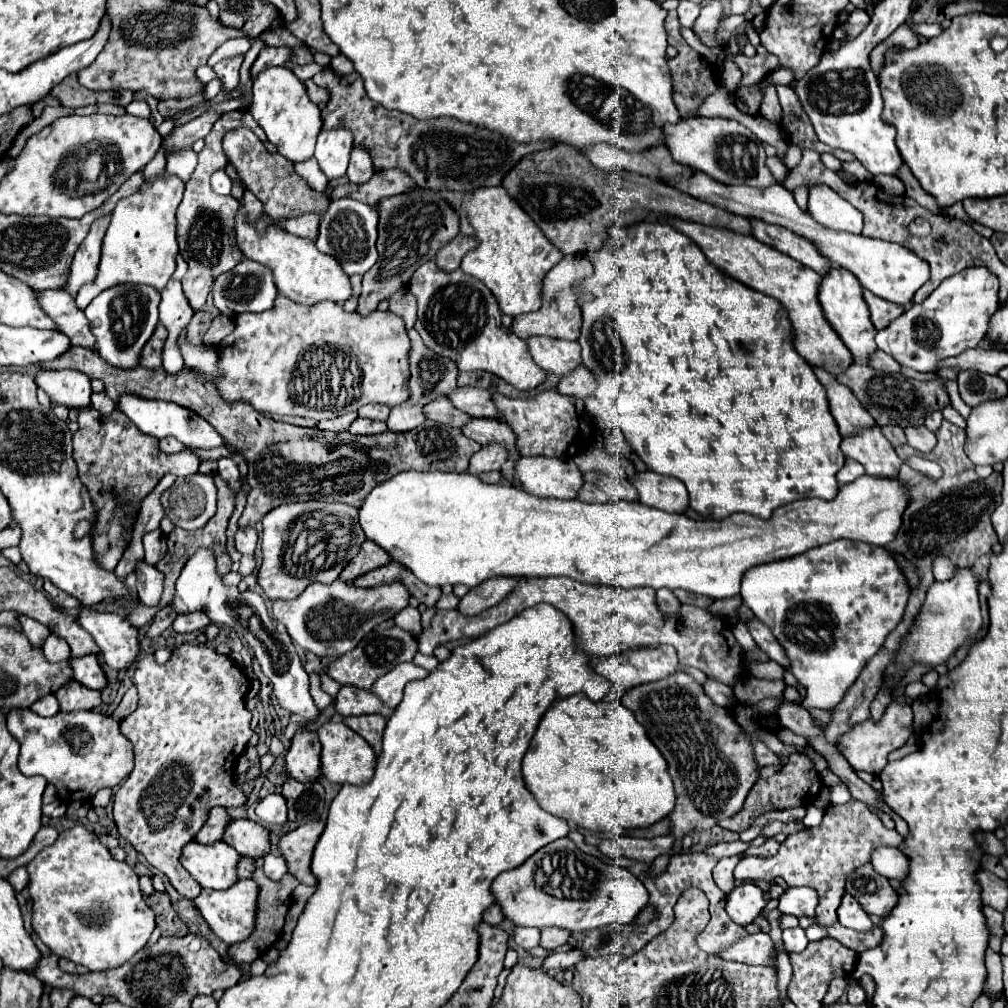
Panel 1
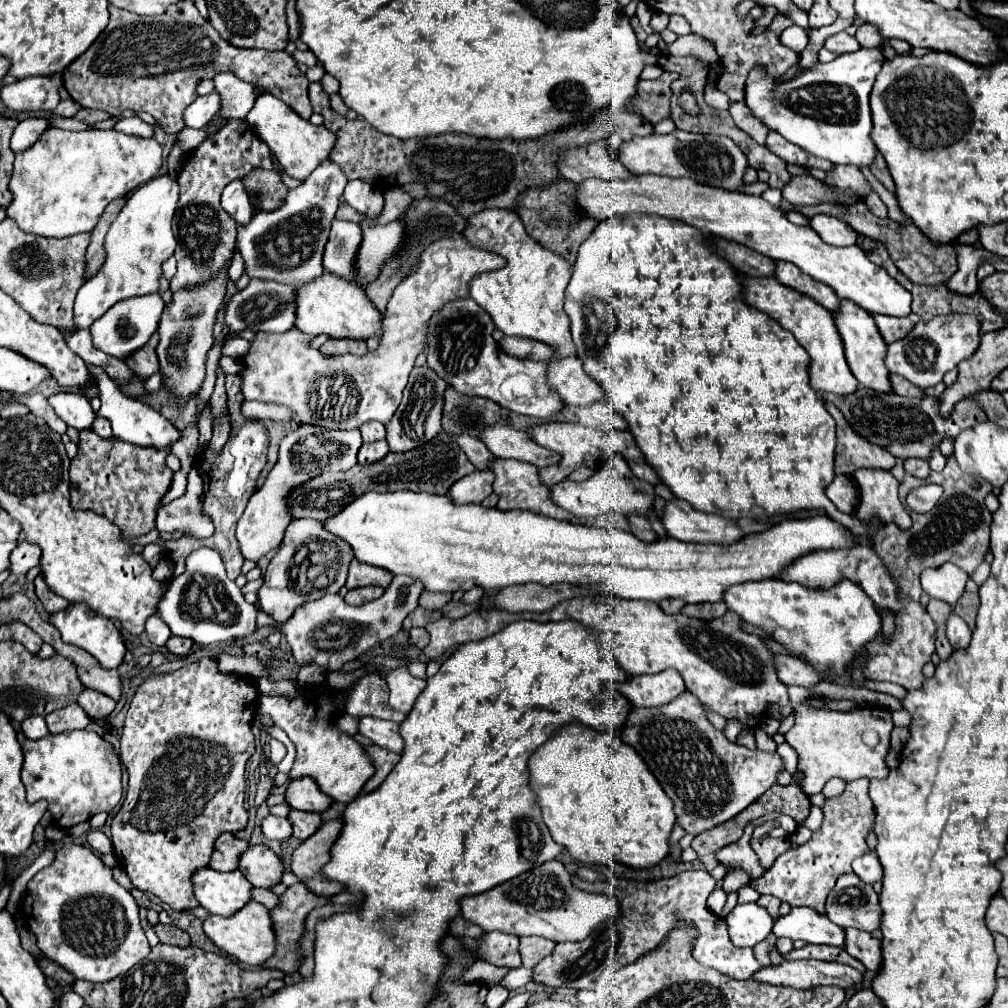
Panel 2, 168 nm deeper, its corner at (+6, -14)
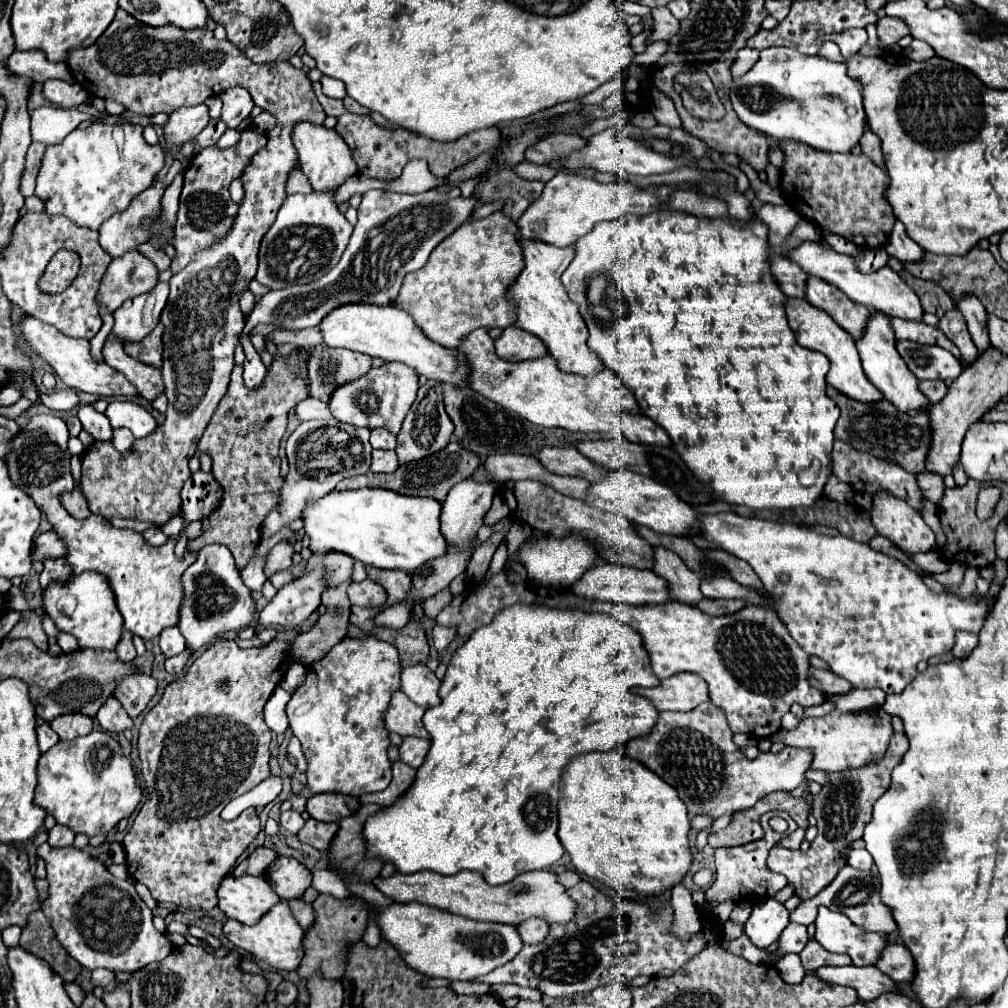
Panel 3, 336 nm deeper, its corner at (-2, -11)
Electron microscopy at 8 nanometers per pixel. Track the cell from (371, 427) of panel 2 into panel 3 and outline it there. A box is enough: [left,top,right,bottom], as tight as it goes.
[370,429,396,449]

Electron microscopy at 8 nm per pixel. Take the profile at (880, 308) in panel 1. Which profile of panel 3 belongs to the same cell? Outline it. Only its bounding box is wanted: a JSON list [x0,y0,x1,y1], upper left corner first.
[892,319,962,363]

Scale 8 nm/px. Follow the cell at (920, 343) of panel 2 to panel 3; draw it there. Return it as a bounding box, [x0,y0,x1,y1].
[896,341,962,379]

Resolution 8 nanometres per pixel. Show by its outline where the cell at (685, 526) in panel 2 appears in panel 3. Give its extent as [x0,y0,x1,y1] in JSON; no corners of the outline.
[702,513,992,693]

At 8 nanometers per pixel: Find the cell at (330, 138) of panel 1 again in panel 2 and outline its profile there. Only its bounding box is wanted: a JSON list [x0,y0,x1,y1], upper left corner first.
[238,160,346,286]

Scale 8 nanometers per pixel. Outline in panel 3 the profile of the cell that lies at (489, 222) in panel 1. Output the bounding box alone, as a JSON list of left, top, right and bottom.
[508,241,604,377]

